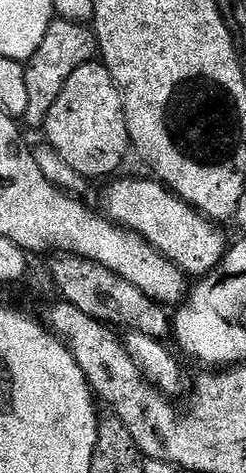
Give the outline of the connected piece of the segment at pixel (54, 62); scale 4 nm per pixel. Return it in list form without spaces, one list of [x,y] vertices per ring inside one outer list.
[[[62,20],[52,22],[49,32],[45,32],[45,40],[41,40],[41,48],[37,48],[37,52],[33,52],[33,56],[25,64],[27,104],[22,121],[28,122],[31,126],[46,127],[49,111],[53,109],[53,104],[57,104],[57,96],[61,96],[61,88],[65,88],[65,80],[73,76],[77,68],[92,61],[96,54],[95,32],[90,25]]]

